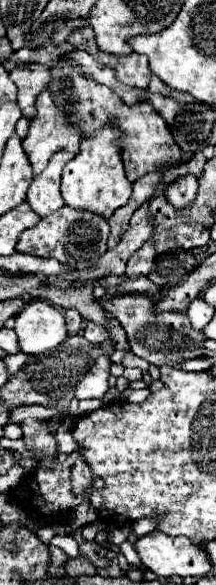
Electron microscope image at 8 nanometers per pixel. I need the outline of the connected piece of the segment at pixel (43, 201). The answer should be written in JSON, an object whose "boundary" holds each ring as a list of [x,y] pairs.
{"boundary":[[[57,151],[49,159],[47,167],[33,179],[33,183],[27,191],[27,203],[41,217],[51,215],[59,207],[65,205],[63,195],[59,191],[59,185],[61,185],[61,171],[71,157],[75,157],[75,155],[69,153],[69,151]]]}

